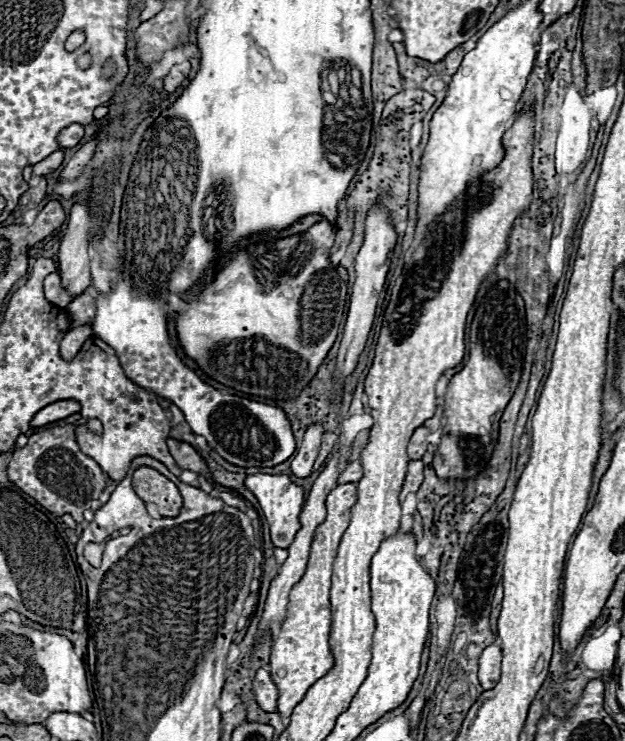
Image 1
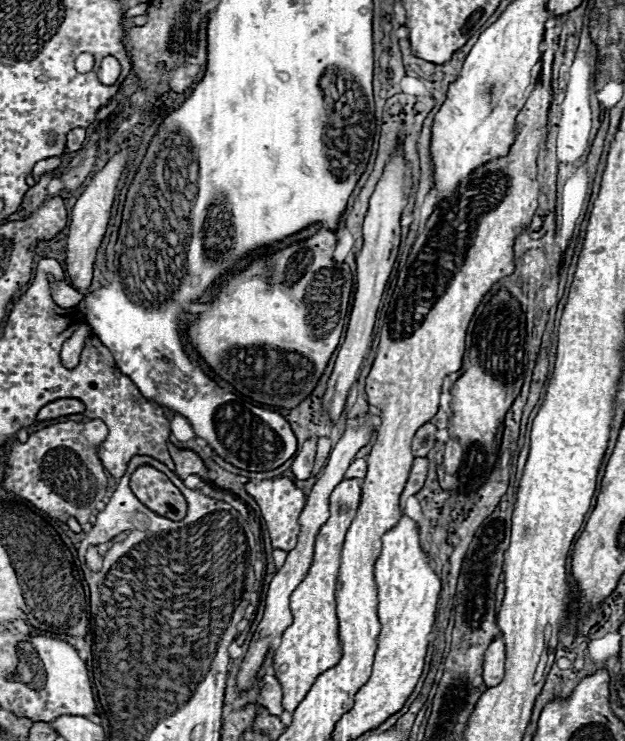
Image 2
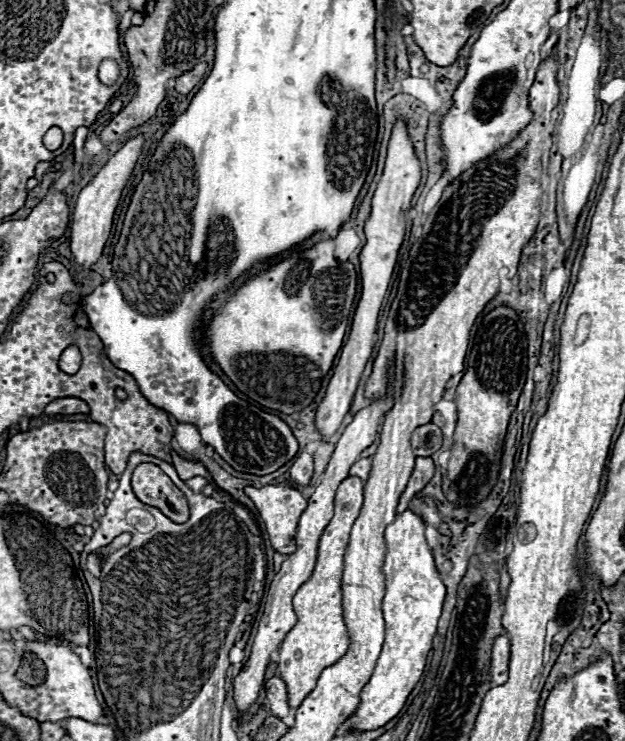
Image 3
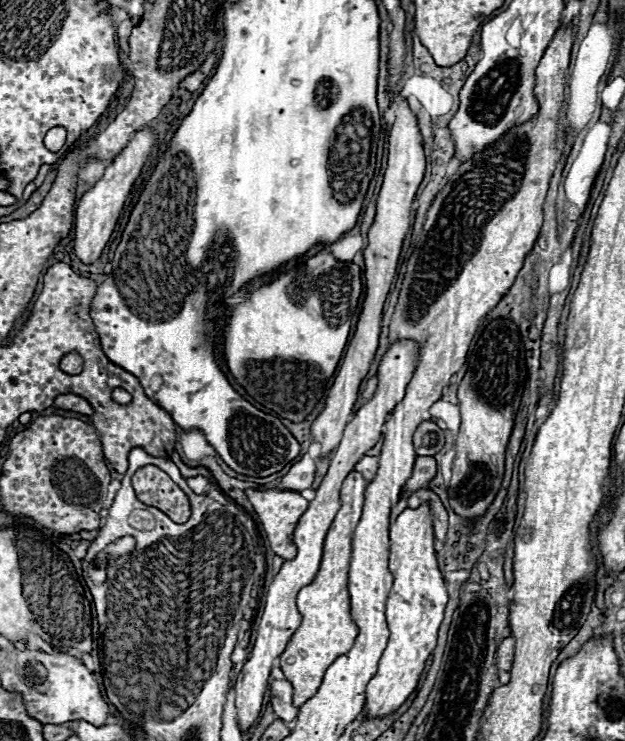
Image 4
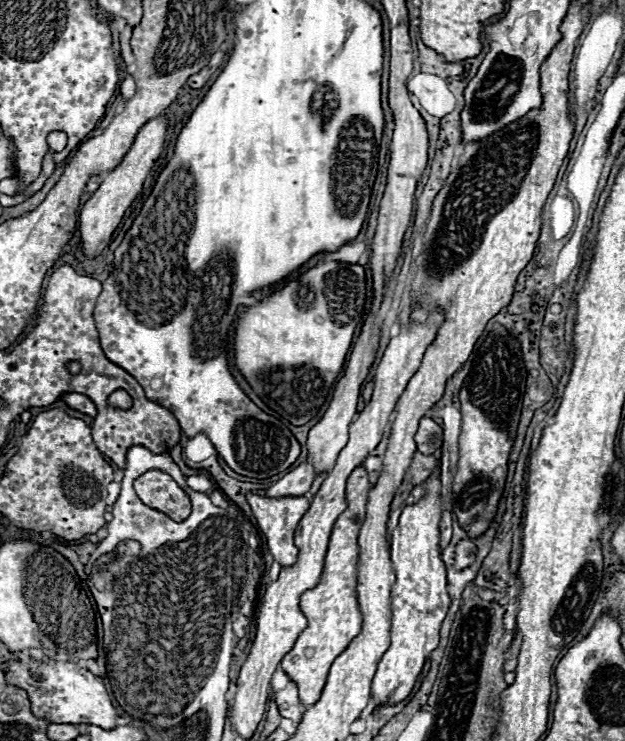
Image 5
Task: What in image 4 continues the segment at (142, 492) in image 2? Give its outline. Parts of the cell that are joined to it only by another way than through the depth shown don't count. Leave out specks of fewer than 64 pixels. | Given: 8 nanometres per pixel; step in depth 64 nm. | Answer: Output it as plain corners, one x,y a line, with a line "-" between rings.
156,466
140,468
132,478
132,486
136,490
136,496
144,504
162,510
174,522
182,524
190,518
188,496
160,468

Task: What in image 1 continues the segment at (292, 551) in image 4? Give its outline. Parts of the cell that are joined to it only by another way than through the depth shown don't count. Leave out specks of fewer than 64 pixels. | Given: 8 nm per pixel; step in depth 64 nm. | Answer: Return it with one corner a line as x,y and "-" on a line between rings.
254,474
246,478
246,488
258,498
262,515
268,526
270,526
270,536
276,548
288,548
294,542
296,532
300,530
300,510
304,504
304,490
296,486
288,476
270,476
270,474

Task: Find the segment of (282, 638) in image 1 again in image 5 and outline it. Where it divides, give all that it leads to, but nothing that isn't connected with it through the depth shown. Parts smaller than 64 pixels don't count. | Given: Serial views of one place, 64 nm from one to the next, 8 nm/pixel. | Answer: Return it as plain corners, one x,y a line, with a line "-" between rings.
358,466
346,484
346,502
348,508
338,516
330,544
328,544
328,554
326,554
326,564
324,572
320,578
320,584
312,590
306,590
300,598
300,608
304,616
308,618
308,628
298,636
294,648
282,658
280,666
282,670
298,684
300,690
300,700
302,704
310,706
314,704
326,686
326,678
330,672
330,666
338,654
342,654
348,644
360,634
362,626
362,612
356,596
356,584
358,584
358,556
360,556
360,546
358,546
358,534
362,528
362,522
366,518
366,502
368,502
368,492
372,484
368,480
368,472
364,466

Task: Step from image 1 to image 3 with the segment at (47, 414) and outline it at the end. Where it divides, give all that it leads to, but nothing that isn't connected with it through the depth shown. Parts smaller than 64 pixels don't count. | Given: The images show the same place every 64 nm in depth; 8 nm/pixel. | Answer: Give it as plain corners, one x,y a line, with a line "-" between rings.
56,398
54,402
50,402
44,410
46,414
88,414
90,408
84,400
80,398

